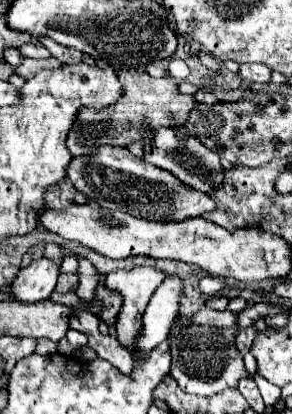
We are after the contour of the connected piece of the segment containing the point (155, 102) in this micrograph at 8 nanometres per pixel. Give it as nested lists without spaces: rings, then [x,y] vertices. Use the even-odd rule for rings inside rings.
[[[122,69],[120,81],[124,85],[124,95],[120,103],[106,109],[82,109],[74,127],[68,135],[68,149],[74,157],[90,153],[98,145],[120,145],[152,139],[152,133],[160,127],[172,127],[188,121],[190,111],[200,103],[194,95],[182,95],[178,91],[178,81],[172,77],[154,79],[142,69]]]

